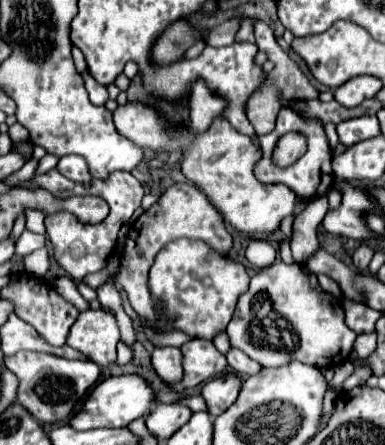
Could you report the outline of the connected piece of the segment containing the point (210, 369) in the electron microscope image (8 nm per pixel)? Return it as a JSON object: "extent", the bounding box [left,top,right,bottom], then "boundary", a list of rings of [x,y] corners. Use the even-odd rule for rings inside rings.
{"extent":[169,340,227,392],"boundary":[[[189,340],[181,346],[183,354],[183,378],[179,382],[169,384],[173,392],[185,392],[195,388],[209,378],[223,374],[227,368],[225,356],[207,340]]]}

